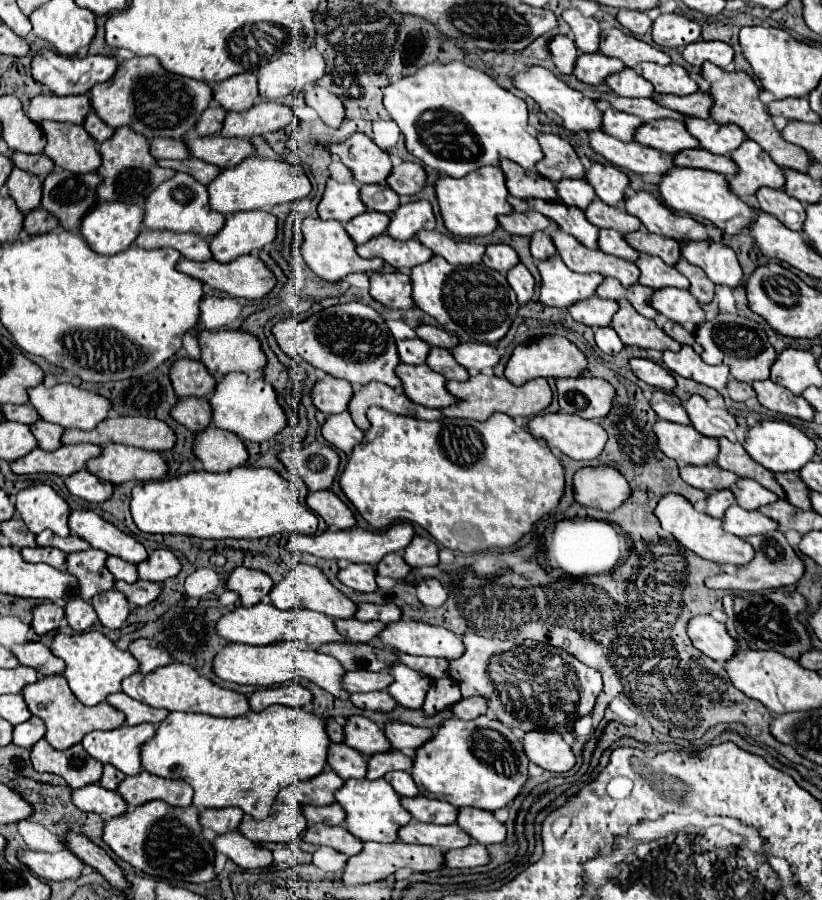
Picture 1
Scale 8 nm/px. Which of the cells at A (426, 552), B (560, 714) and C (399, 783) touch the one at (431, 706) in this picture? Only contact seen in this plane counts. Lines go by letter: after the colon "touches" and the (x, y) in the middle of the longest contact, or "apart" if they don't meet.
A: apart
B: touches (457, 685)
C: apart

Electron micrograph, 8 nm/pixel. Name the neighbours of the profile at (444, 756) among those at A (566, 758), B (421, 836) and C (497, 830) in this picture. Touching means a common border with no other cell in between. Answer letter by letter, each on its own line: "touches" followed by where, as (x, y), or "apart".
A: touches (525, 752)
B: apart
C: touches (477, 807)

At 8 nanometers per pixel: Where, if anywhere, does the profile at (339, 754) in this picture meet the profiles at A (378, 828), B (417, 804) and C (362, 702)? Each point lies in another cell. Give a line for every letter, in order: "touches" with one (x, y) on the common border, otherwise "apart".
A: touches (355, 778)
B: apart
C: apart

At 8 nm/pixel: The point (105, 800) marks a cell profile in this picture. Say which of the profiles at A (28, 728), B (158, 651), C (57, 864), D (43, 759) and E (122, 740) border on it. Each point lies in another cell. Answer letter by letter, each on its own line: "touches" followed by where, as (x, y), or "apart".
A: apart
B: apart
C: apart
D: touches (84, 785)
E: apart

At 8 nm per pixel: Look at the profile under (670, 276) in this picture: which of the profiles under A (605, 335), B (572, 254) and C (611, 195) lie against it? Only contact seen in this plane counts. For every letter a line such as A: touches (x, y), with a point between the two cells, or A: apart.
A: apart
B: touches (639, 270)
C: apart

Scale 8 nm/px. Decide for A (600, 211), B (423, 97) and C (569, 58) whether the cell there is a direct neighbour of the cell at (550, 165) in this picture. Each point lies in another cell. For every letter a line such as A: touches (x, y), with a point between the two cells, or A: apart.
A: apart
B: touches (541, 149)
C: apart

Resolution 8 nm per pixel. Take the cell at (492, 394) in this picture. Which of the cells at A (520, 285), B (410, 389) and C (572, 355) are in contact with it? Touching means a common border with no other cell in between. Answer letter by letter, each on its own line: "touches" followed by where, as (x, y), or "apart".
A: apart
B: touches (451, 395)
C: touches (525, 382)

